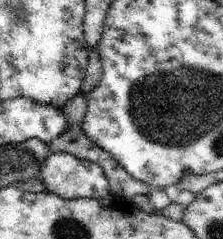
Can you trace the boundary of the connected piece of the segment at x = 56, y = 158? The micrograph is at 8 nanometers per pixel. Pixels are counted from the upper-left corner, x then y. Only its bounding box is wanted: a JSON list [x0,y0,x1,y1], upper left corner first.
[38,153,110,199]

